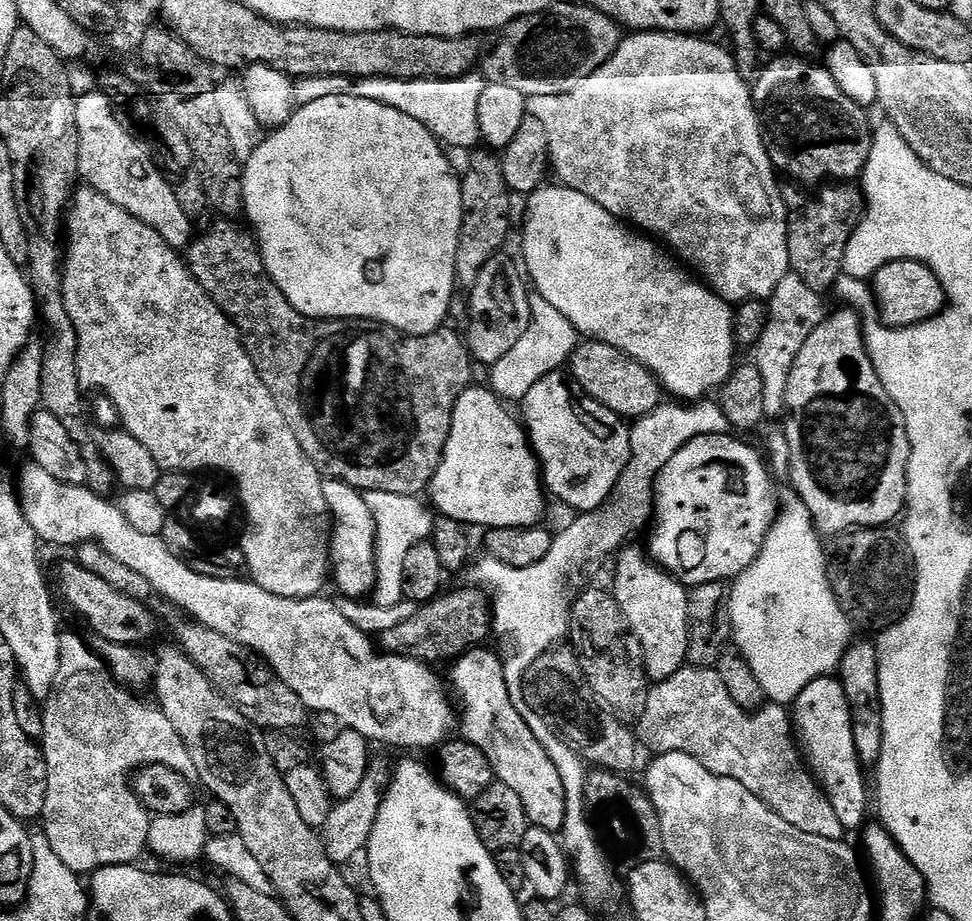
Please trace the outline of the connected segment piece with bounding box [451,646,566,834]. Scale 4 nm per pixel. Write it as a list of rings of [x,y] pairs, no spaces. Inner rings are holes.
[[[484,646],[473,648],[451,665],[452,684],[464,707],[464,713],[461,711],[458,716],[458,728],[464,731],[461,732],[463,739],[478,746],[478,750],[490,758],[497,781],[510,786],[510,790],[522,798],[529,825],[553,834],[559,833],[564,826],[566,798],[562,778],[558,778],[558,766],[550,762],[550,754],[545,750],[541,737],[532,733],[531,726],[516,709],[508,680],[504,677],[503,662],[486,649]]]

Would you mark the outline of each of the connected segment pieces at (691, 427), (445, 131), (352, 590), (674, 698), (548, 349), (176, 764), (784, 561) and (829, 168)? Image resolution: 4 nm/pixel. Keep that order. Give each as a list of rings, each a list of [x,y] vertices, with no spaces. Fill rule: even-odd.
[[[713,399],[689,404],[661,404],[650,415],[639,417],[631,425],[628,464],[619,480],[615,481],[614,498],[608,499],[596,512],[577,515],[573,524],[566,525],[560,533],[557,531],[552,538],[550,554],[546,554],[542,562],[529,568],[515,568],[485,555],[484,560],[477,559],[467,569],[467,583],[494,598],[491,610],[495,635],[505,636],[517,644],[518,659],[523,662],[536,660],[557,647],[563,636],[565,639],[569,635],[576,583],[583,578],[587,568],[602,563],[607,556],[615,557],[635,532],[649,527],[654,516],[656,477],[660,475],[662,466],[666,466],[666,462],[670,462],[686,442],[696,437],[727,435],[730,429],[721,405]]]
[[[480,74],[460,76],[457,80],[374,78],[355,81],[355,95],[374,102],[382,102],[394,110],[402,110],[402,114],[414,118],[414,122],[422,122],[422,126],[426,126],[426,130],[430,130],[430,134],[449,149],[472,150],[479,145],[476,143],[481,143],[482,140],[478,126],[478,101],[482,98],[485,83],[483,75]]]
[[[325,479],[324,493],[328,510],[332,513],[332,546],[330,560],[334,565],[334,584],[340,587],[344,596],[368,596],[373,595],[376,586],[376,523],[370,506],[366,506],[363,495],[359,488],[351,488],[346,482]]]
[[[685,666],[678,670],[678,674],[674,674],[669,680],[657,683],[649,691],[646,710],[638,721],[638,736],[643,747],[645,744],[646,747],[653,748],[653,753],[690,754],[698,762],[702,762],[702,766],[706,766],[706,770],[710,770],[715,776],[730,778],[746,786],[746,790],[750,790],[750,794],[754,794],[764,808],[769,808],[775,814],[781,815],[799,830],[816,834],[821,838],[844,840],[846,833],[842,822],[838,822],[838,814],[834,814],[834,806],[830,806],[828,795],[816,783],[802,759],[801,749],[794,739],[793,721],[788,719],[781,722],[779,744],[768,733],[767,718],[756,715],[760,714],[753,714],[749,709],[738,706],[734,698],[730,698],[730,690],[726,690],[726,682],[722,682],[716,668]]]
[[[536,294],[531,297],[532,302],[532,321],[526,330],[526,334],[496,364],[491,365],[492,384],[491,391],[500,397],[501,401],[508,400],[523,401],[526,394],[530,394],[530,386],[538,382],[546,374],[563,369],[571,361],[572,353],[578,347],[578,333],[576,327],[569,322],[546,298]],[[564,364],[564,365],[563,365]]]
[[[76,668],[73,672],[65,671],[57,676],[56,686],[46,704],[48,709],[44,712],[42,751],[48,767],[48,789],[42,813],[42,830],[46,838],[50,838],[54,854],[58,854],[69,870],[77,874],[91,874],[120,864],[136,864],[147,844],[154,855],[172,864],[203,861],[210,841],[203,811],[193,810],[180,816],[158,816],[153,819],[132,791],[130,783],[133,773],[147,764],[170,766],[170,770],[178,770],[178,774],[190,782],[195,781],[194,758],[190,758],[182,738],[178,738],[178,730],[170,726],[170,718],[166,718],[164,712],[153,705],[152,709],[146,701],[136,697],[139,695],[135,691],[125,688],[111,672],[100,668]]]
[[[791,488],[779,493],[778,502],[782,513],[777,515],[768,531],[764,549],[743,574],[735,577],[731,585],[730,618],[732,640],[740,647],[737,648],[739,655],[750,666],[754,678],[758,678],[765,697],[776,704],[792,706],[795,705],[798,694],[802,694],[802,690],[806,690],[810,682],[832,676],[839,669],[844,652],[853,643],[854,624],[844,613],[837,589],[830,579],[830,560],[826,552],[824,556],[824,548],[820,545],[822,536],[812,520],[810,510],[806,510],[806,506],[800,503],[796,492]]]
[[[780,54],[769,60],[772,61],[769,64],[767,61],[759,69],[751,90],[752,100],[760,114],[764,142],[768,145],[772,167],[781,173],[789,172],[796,179],[793,181],[804,186],[820,186],[825,182],[852,182],[863,177],[864,167],[870,158],[874,131],[873,121],[868,121],[869,113],[846,94],[842,94],[838,82],[834,82],[827,67],[820,65],[819,68],[816,64],[808,64],[812,62],[795,54]]]

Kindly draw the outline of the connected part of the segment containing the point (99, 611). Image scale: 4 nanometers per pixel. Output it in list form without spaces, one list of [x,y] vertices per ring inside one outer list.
[[[72,558],[60,568],[60,596],[68,603],[70,611],[77,612],[97,632],[100,640],[108,640],[111,644],[140,646],[143,640],[151,638],[156,628],[156,620],[145,601],[116,592],[110,582],[102,582],[98,574],[90,574],[90,570]]]

